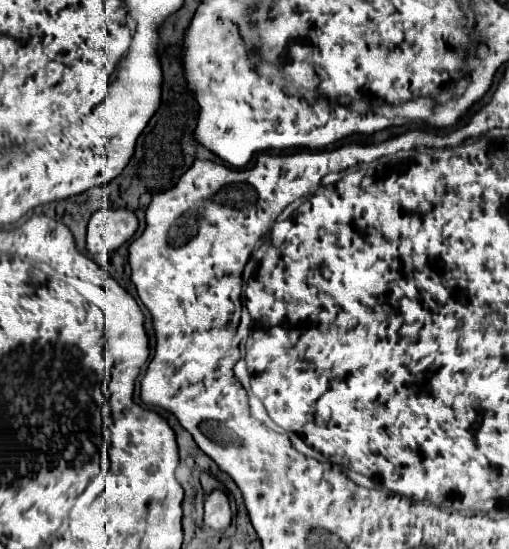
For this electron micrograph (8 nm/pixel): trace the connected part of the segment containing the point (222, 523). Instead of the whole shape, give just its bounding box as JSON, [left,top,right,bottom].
[204,490,232,530]

